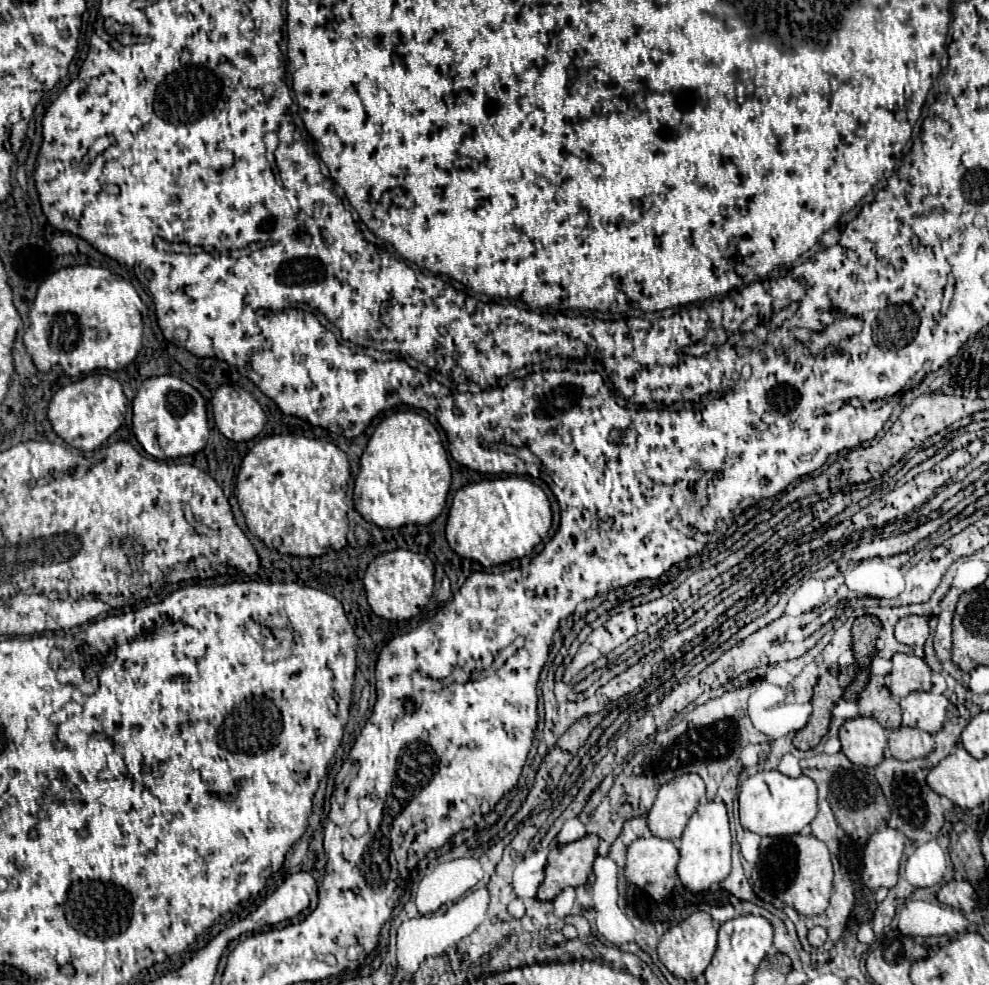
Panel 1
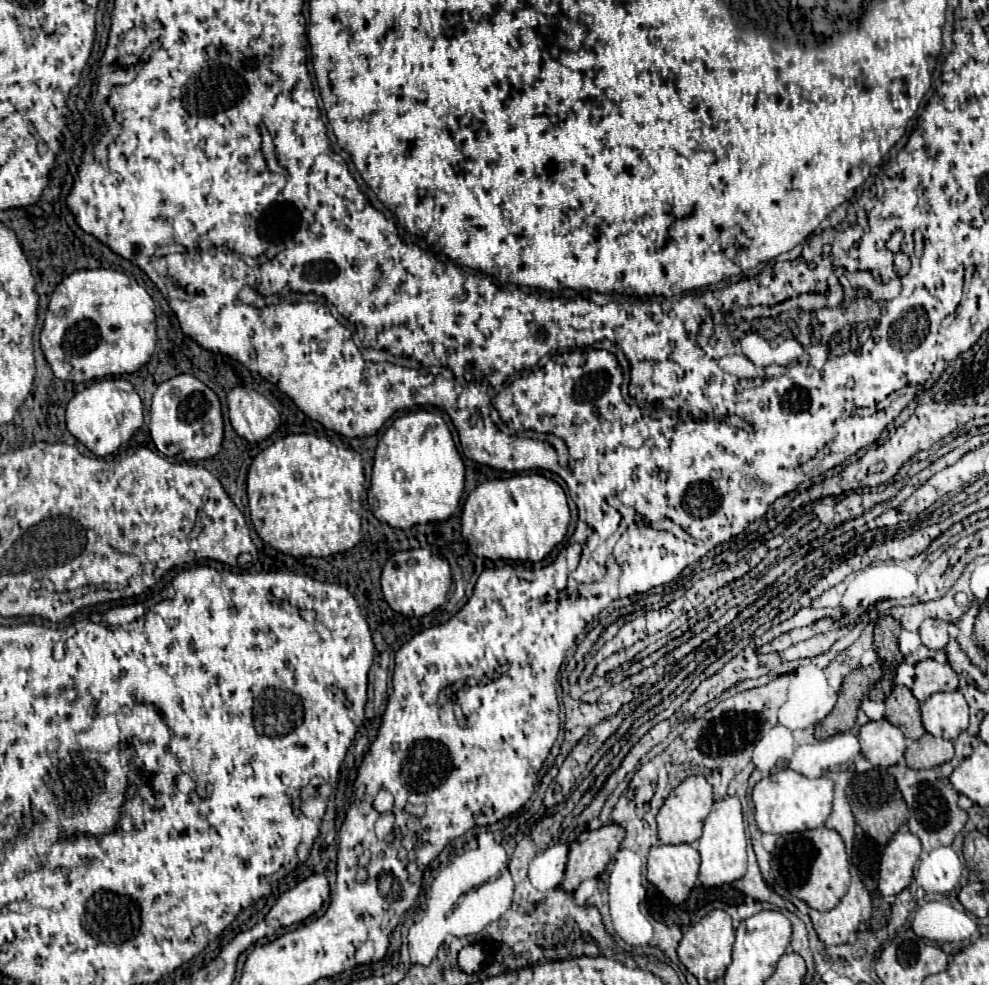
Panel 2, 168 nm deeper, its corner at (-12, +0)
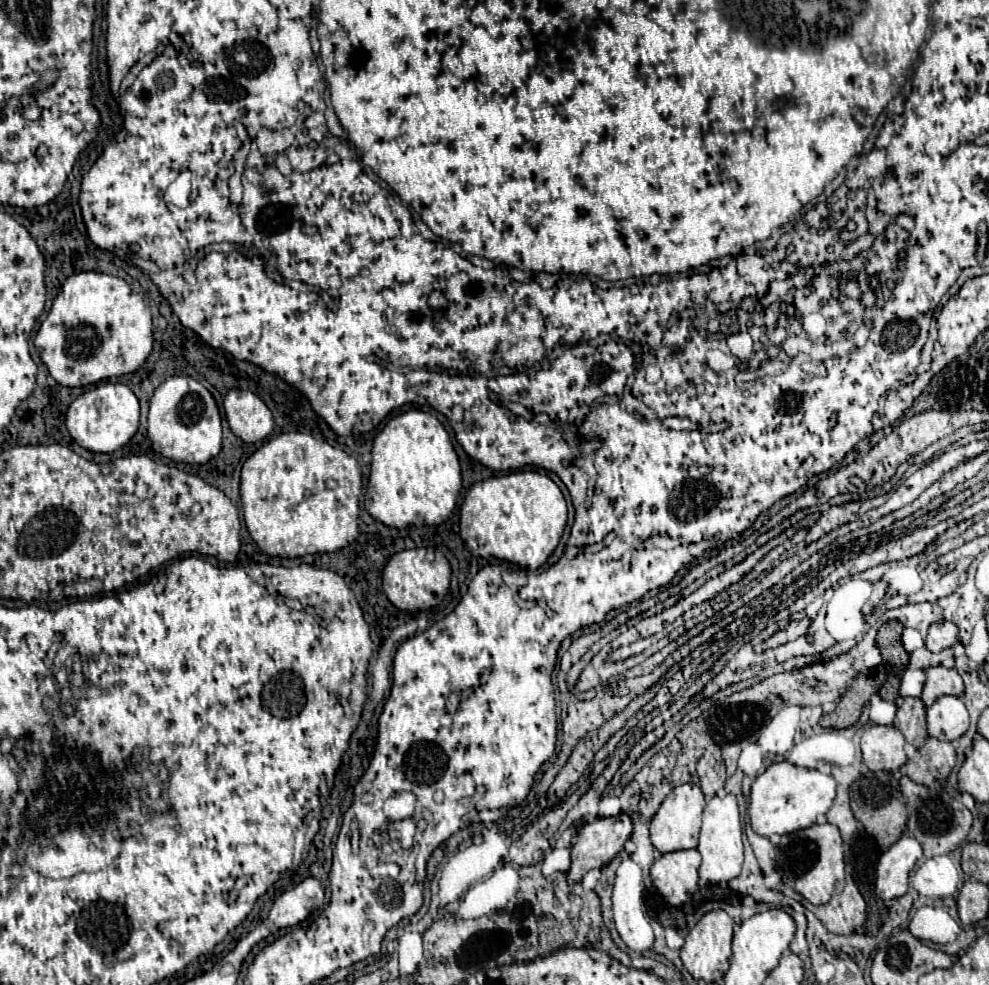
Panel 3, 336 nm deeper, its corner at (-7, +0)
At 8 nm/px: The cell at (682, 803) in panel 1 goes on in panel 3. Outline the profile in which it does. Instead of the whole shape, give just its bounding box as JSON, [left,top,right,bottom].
[651,783,705,853]

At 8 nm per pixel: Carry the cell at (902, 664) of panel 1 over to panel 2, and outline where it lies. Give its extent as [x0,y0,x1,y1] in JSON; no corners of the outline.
[912,659,958,703]

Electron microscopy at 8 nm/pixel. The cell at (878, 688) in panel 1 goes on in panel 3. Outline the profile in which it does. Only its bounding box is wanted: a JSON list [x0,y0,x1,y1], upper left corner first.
[893,697,927,747]

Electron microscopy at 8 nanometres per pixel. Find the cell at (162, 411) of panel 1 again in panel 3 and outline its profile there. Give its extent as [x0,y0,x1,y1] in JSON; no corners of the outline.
[147,377,221,463]

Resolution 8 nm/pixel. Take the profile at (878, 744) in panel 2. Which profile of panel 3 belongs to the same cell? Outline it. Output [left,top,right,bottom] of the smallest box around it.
[861,725,905,771]

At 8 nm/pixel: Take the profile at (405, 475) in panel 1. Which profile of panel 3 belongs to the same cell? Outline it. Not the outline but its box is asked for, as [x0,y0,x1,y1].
[365,409,461,525]

